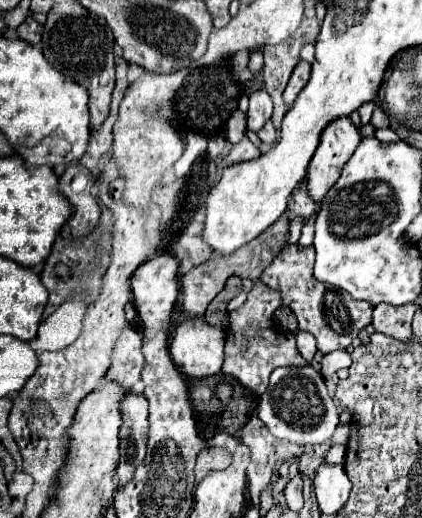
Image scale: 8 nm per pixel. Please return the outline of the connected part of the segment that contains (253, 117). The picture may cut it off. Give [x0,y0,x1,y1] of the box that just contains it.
[248,89,272,131]

